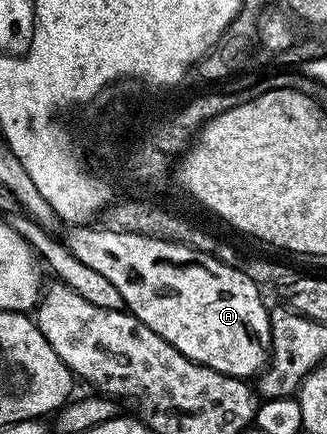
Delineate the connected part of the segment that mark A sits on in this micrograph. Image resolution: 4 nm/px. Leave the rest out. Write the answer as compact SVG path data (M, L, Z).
M71 224L64 233L64 244L71 255L104 275L123 296L123 303L140 323L152 327L160 339L172 343L180 355L212 367L224 375L254 379L270 360L270 313L262 306L263 290L248 275L233 265L226 265L219 257L194 248L182 239L147 237L145 233L127 233L113 227L93 229L93 224Z

